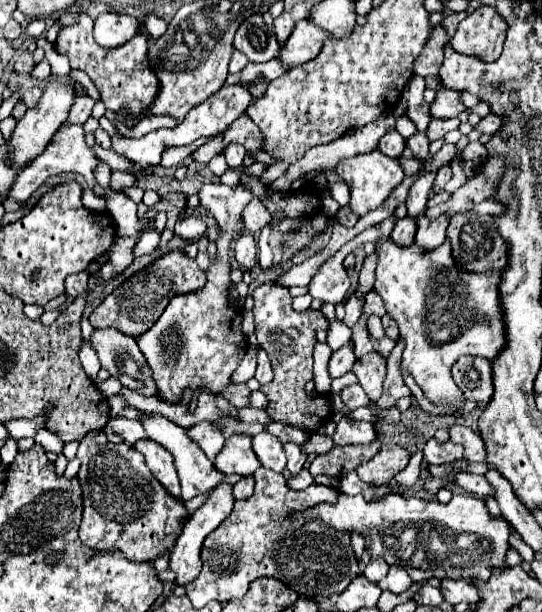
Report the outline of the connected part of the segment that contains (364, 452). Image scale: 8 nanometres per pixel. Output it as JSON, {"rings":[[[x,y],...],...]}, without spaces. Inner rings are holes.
{"rings":[[[376,416],[377,422],[375,424],[378,436],[376,442],[372,442],[370,446],[334,446],[330,452],[320,454],[314,458],[314,462],[310,464],[310,474],[318,476],[318,474],[326,474],[332,478],[342,478],[350,472],[356,470],[356,466],[362,466],[364,462],[372,460],[374,454],[380,450],[382,435],[380,424],[382,422],[380,416]]]}

